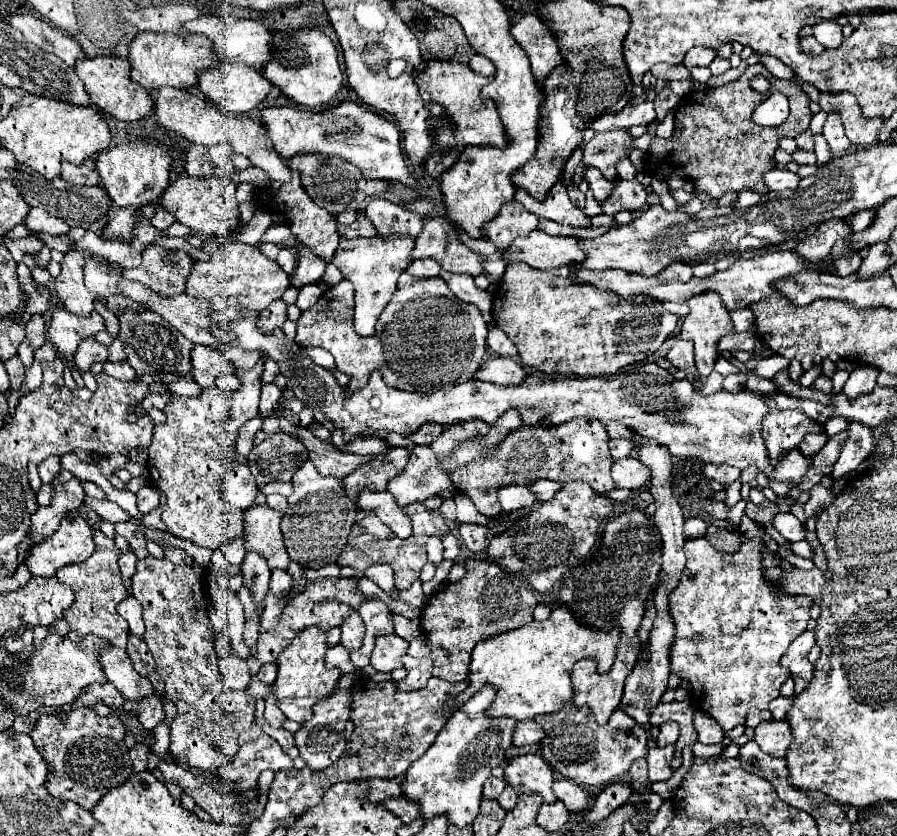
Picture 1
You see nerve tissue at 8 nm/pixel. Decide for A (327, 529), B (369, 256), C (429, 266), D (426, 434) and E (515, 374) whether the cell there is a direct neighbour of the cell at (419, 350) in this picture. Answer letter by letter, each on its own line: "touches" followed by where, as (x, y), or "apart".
A: apart
B: touches (380, 312)
C: touches (420, 278)
D: apart
E: touches (478, 366)

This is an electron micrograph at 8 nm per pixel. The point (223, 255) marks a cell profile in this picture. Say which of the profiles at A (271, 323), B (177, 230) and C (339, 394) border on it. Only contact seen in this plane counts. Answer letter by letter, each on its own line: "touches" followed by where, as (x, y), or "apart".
A: touches (269, 305)
B: apart
C: touches (239, 314)

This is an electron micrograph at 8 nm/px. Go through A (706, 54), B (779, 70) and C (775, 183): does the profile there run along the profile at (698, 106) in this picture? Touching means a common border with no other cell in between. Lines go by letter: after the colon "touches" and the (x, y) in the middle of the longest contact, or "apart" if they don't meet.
A: apart
B: touches (774, 75)
C: touches (763, 177)

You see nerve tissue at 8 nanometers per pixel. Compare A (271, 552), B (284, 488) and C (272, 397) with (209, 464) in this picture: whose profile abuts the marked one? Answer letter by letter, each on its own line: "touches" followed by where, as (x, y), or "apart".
A: touches (241, 522)
B: apart
C: touches (259, 399)

